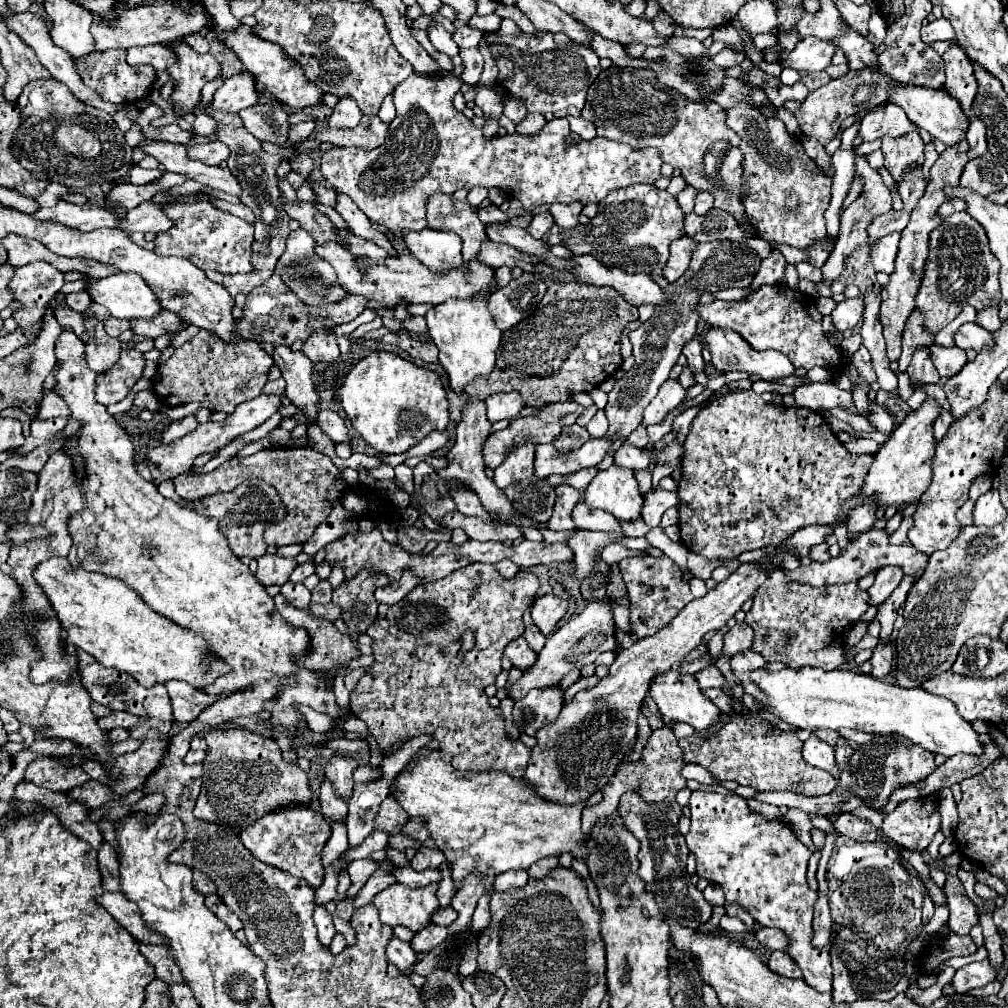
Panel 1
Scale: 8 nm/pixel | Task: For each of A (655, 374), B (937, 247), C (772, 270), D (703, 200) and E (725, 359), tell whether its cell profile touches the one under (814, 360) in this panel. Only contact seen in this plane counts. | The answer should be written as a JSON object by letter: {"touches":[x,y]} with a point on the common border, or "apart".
{"A":{"touches":[697,311]},"B":"apart","C":{"touches":[768,285]},"D":"apart","E":{"touches":[752,346]}}

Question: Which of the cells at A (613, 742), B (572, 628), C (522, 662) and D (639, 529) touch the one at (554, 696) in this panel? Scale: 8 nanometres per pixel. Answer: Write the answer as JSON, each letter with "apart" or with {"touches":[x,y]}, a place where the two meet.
{"A":{"touches":[550,722]},"B":{"touches":[537,687]},"C":"apart","D":"apart"}

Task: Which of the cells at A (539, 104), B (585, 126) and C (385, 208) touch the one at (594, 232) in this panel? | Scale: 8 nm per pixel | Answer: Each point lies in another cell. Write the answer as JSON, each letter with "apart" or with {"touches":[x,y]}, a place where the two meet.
{"A":"apart","B":"apart","C":{"touches":[625,186]}}

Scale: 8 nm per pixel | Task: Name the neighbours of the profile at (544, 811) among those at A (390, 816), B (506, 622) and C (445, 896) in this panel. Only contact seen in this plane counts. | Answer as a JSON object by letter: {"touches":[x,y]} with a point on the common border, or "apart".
{"A":{"touches":[402,807]},"B":{"touches":[480,772]},"C":{"touches":[449,876]}}

